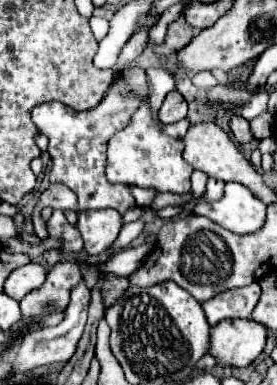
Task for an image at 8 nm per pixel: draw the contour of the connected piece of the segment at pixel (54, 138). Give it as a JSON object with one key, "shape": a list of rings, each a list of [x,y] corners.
{"shape":[[[125,69],[115,77],[103,101],[89,111],[75,113],[71,107],[63,103],[43,103],[31,109],[31,119],[35,127],[47,135],[49,139],[49,155],[53,161],[53,169],[49,173],[51,183],[63,183],[77,195],[77,211],[85,209],[117,209],[125,213],[135,205],[135,199],[127,185],[115,185],[105,177],[105,153],[109,137],[123,129],[133,111],[149,97],[147,75],[143,69]]]}

